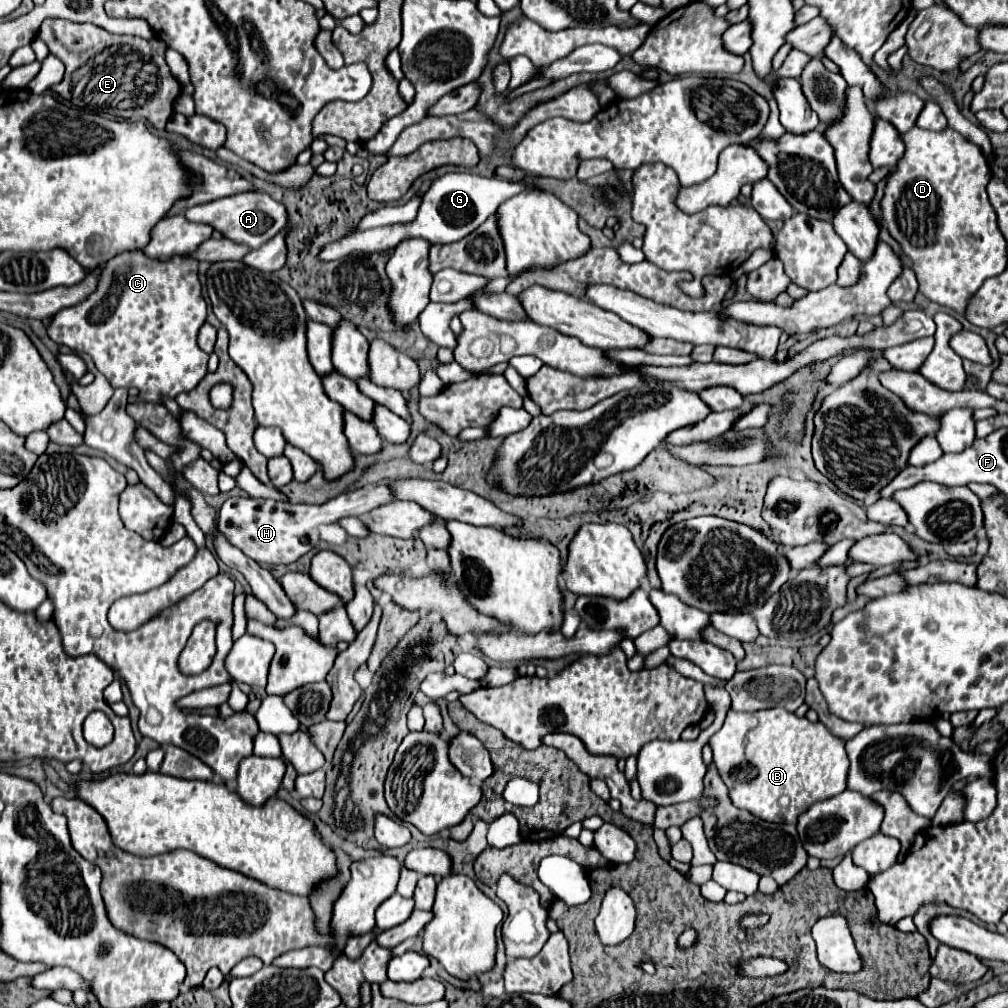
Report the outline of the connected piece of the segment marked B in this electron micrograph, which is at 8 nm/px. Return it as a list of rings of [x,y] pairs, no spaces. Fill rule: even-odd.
[[[775,707],[755,713],[739,713],[731,709],[723,727],[709,739],[709,745],[713,749],[713,761],[729,789],[733,805],[747,809],[763,821],[795,823],[797,817],[815,801],[823,801],[847,789],[849,759],[845,753],[845,739],[829,733],[829,729],[821,721],[811,723],[809,719],[797,717],[787,709]],[[781,799],[785,799],[787,803],[783,805]]]

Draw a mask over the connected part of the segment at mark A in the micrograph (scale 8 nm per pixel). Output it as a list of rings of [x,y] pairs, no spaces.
[[[243,191],[243,193],[231,195],[231,197],[215,199],[211,203],[195,205],[195,207],[187,209],[185,217],[189,221],[193,221],[193,223],[211,225],[215,231],[219,231],[229,241],[247,245],[251,249],[257,249],[259,245],[273,239],[287,223],[283,205],[279,201],[275,201],[275,199],[271,199],[267,193],[259,193],[259,191]]]

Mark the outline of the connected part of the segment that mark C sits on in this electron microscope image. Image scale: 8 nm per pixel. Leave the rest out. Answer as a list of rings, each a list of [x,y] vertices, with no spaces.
[[[139,249],[137,251],[131,251],[131,253],[121,253],[119,257],[113,257],[109,263],[103,265],[103,273],[101,273],[101,283],[99,283],[99,289],[95,293],[91,293],[91,297],[87,297],[87,301],[83,301],[81,305],[75,305],[75,307],[65,307],[61,309],[55,317],[53,317],[53,323],[49,325],[47,333],[49,337],[55,341],[55,343],[63,343],[67,345],[73,353],[79,353],[79,355],[89,355],[93,359],[93,365],[97,367],[99,373],[103,373],[107,377],[107,381],[111,383],[113,389],[117,387],[135,387],[139,389],[139,399],[141,401],[149,401],[149,403],[157,403],[157,405],[163,405],[163,399],[175,399],[179,393],[183,391],[191,391],[207,373],[207,353],[203,353],[197,345],[197,331],[201,329],[201,325],[205,323],[207,319],[207,303],[203,299],[203,293],[201,293],[201,283],[199,283],[199,271],[197,271],[197,261],[191,259],[191,257],[173,257],[171,261],[157,261],[157,259],[149,259],[145,257]]]

